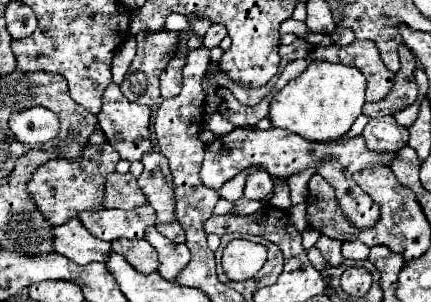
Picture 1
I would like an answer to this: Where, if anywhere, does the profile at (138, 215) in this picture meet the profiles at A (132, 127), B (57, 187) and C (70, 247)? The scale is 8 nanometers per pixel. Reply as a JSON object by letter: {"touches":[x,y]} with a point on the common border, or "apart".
{"A":"apart","B":{"touches":[90,210]},"C":{"touches":[92,233]}}

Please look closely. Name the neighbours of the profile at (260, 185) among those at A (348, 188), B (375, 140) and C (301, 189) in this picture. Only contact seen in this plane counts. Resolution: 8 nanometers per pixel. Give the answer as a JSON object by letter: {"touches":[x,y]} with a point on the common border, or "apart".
{"A":{"touches":[265,171]},"B":"apart","C":"apart"}

